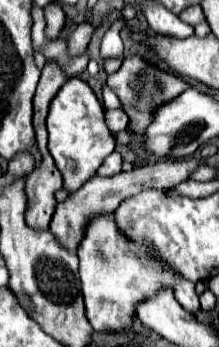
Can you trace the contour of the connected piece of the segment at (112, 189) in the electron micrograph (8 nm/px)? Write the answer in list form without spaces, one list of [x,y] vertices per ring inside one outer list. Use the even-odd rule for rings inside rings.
[[[160,159],[158,163],[152,165],[144,165],[144,167],[136,167],[134,171],[122,171],[114,177],[92,177],[90,181],[86,181],[82,185],[82,189],[78,189],[74,195],[70,195],[70,199],[58,203],[56,213],[52,217],[50,223],[50,231],[56,235],[56,239],[66,247],[66,249],[76,249],[80,239],[84,237],[84,227],[86,221],[90,219],[90,215],[98,215],[98,213],[112,213],[114,209],[118,209],[118,205],[132,197],[138,195],[138,191],[146,191],[146,189],[170,189],[174,185],[178,185],[180,181],[188,179],[188,175],[198,167],[200,163],[196,159]]]

